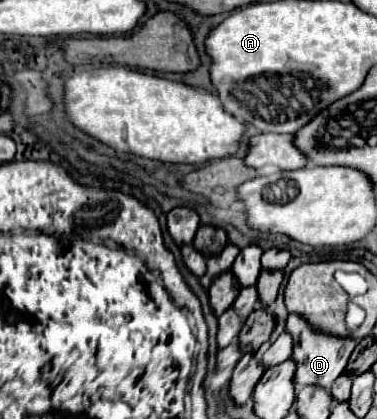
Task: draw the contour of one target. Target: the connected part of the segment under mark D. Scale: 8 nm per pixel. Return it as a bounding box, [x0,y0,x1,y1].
[285,314,355,388]

